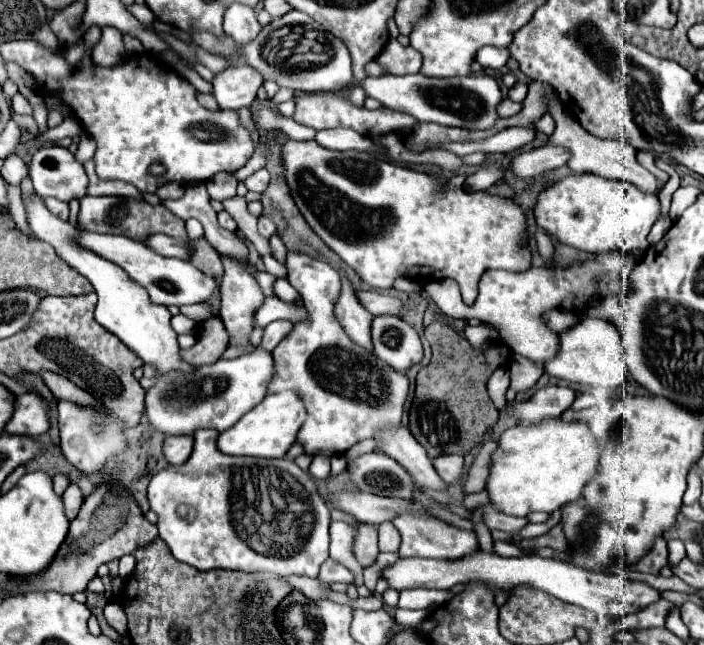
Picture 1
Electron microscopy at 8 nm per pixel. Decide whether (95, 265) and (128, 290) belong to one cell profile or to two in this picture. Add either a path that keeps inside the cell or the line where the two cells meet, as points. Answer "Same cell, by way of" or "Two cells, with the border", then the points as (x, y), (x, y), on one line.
Same cell, by way of (112, 282)

